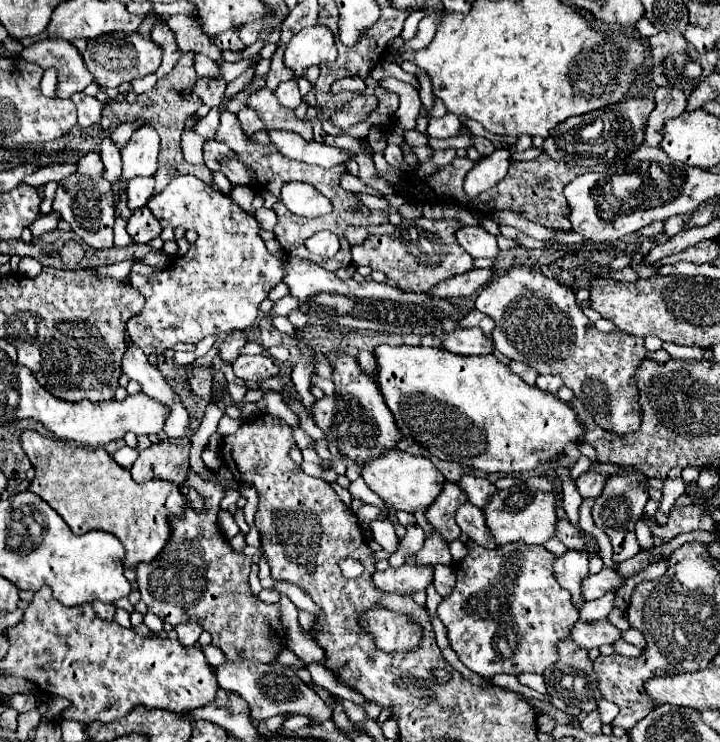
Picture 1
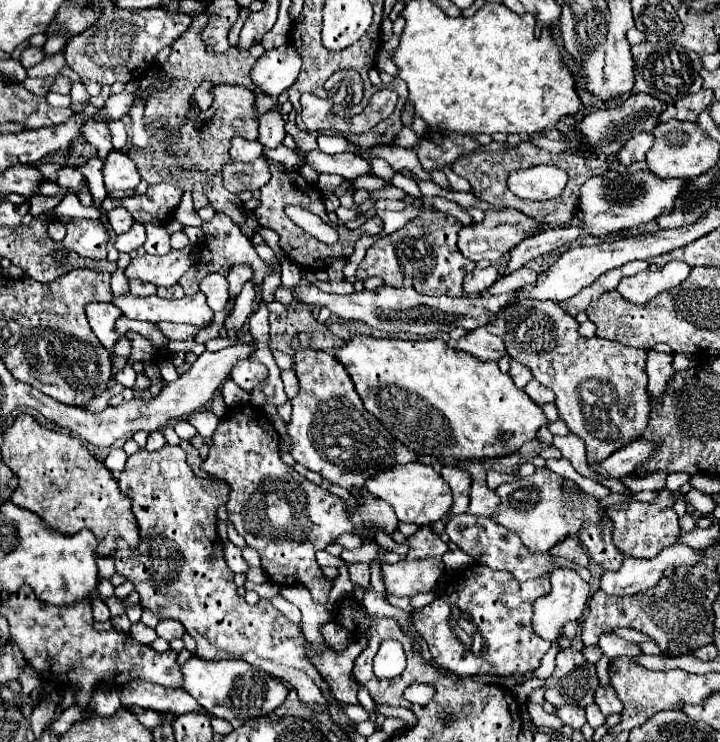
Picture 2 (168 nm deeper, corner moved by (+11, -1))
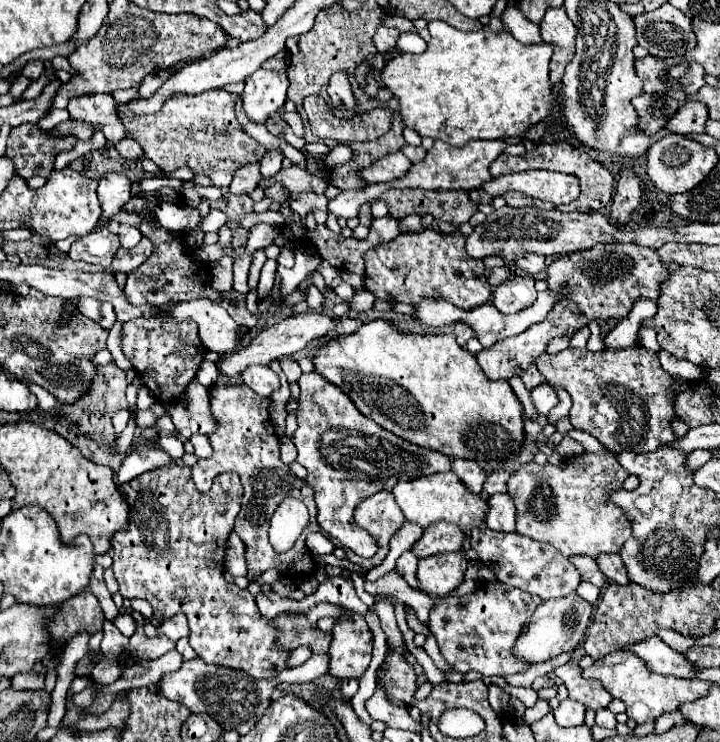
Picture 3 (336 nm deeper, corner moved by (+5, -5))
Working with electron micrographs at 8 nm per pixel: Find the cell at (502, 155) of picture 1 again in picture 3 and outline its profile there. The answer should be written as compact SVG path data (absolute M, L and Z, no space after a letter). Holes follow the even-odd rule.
M432 225L420 233L402 233L394 241L366 251L364 287L374 297L384 299L384 301L416 303L422 297L442 297L442 299L446 299L446 301L450 301L462 309L472 309L472 307L484 305L486 301L490 301L490 295L492 295L492 289L490 289L486 275L484 275L484 263L466 253L464 241L466 241L464 235L460 235L460 233L444 235L444 233L438 233Z

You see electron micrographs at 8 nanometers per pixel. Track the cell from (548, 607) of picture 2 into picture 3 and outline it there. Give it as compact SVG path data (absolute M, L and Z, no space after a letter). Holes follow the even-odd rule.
M576 591L566 597L548 599L534 611L530 621L524 625L518 641L514 643L514 653L524 661L542 663L542 661L548 661L548 659L564 653L564 651L570 651L586 635L590 617L592 617L592 605L586 599L582 599Z

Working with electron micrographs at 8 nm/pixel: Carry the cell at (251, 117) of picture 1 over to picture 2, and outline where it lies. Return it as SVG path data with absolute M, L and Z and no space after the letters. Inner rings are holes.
M234 137L232 139L232 147L230 147L230 157L234 161L254 161L262 155L262 145L258 145L258 141L246 141L242 137Z

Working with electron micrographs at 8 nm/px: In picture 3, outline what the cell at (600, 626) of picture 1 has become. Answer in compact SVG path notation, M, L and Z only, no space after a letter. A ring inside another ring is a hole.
M650 637L646 641L630 643L626 645L628 651L638 655L644 665L652 673L664 673L664 675L676 675L676 677L692 677L692 663L688 663L680 653L670 649L660 637Z

